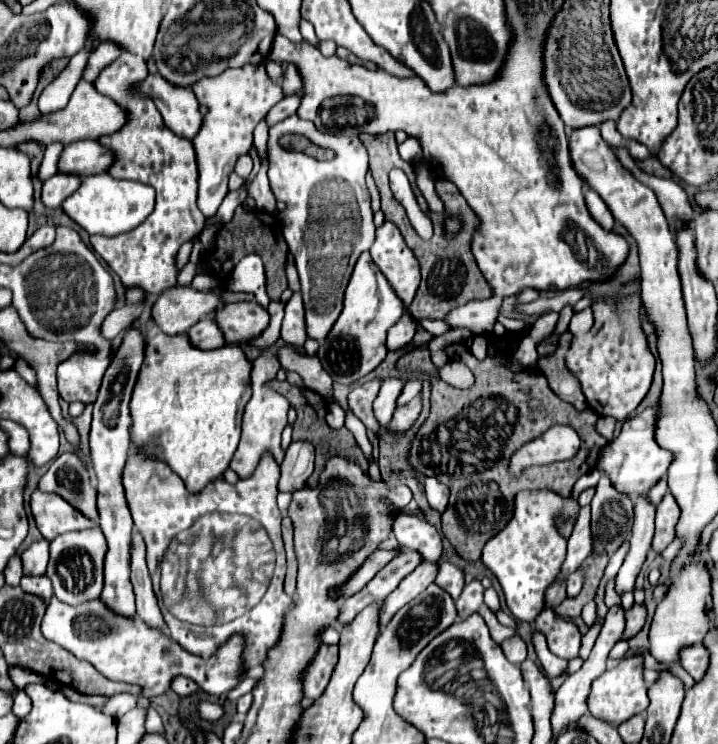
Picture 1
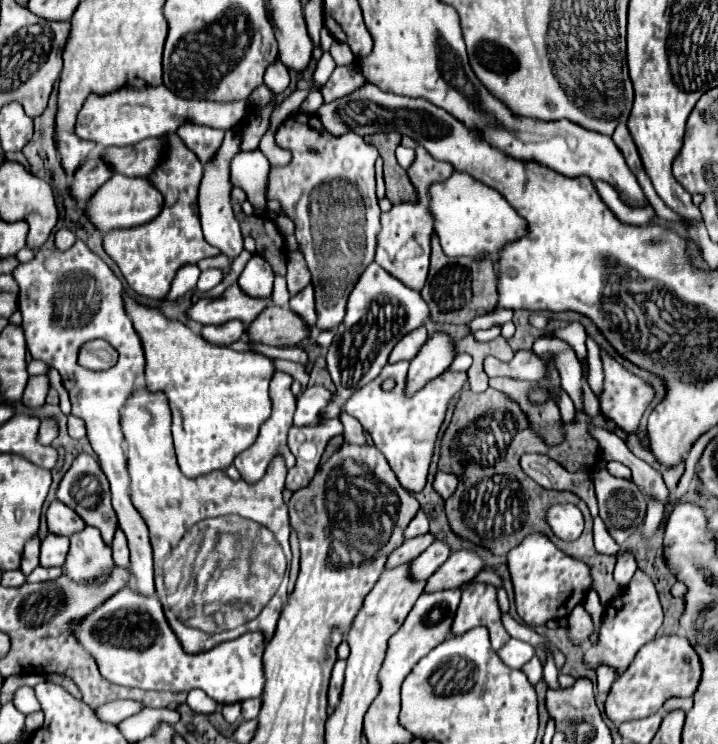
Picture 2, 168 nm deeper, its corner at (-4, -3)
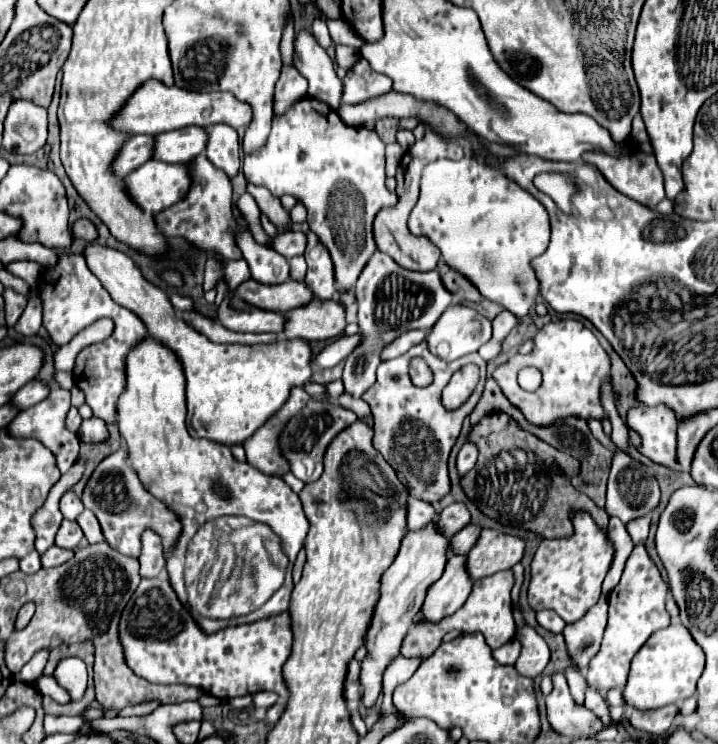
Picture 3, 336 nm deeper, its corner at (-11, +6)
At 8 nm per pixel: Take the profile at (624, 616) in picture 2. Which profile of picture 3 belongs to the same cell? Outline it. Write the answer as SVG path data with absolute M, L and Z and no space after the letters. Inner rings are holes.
M637 543L633 553L629 555L619 585L609 595L609 623L605 629L605 637L599 653L591 661L587 669L587 683L599 691L609 691L613 687L623 689L627 683L631 659L643 647L643 643L655 633L669 625L669 613L665 609L667 583L661 579L657 565L645 551L643 543Z

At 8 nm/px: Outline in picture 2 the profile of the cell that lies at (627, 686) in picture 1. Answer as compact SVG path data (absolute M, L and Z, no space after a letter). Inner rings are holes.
M662 636L648 642L636 660L614 680L604 702L606 716L612 722L628 722L654 714L670 696L692 696L700 684L702 664L696 650L682 636Z

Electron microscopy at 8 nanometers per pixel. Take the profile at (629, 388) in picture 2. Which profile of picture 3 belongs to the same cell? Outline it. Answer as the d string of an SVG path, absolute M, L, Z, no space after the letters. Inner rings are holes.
M665 405L656 409L635 407L627 413L629 429L637 431L641 445L637 451L657 465L677 471L677 419L675 413Z

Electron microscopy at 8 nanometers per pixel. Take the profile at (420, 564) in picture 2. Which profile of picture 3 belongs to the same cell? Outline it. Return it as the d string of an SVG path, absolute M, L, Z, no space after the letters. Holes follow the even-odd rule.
M467 525L463 527L463 531L455 533L451 537L451 555L467 555L467 551L477 543L479 535L481 535L481 525Z

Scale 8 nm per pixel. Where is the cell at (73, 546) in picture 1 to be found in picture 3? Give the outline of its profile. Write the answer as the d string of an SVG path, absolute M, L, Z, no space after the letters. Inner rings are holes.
M85 509L85 511L77 517L77 523L79 523L79 527L83 529L83 533L85 533L85 537L87 537L89 543L101 543L101 541L103 541L103 533L101 533L99 521L95 519L93 511Z

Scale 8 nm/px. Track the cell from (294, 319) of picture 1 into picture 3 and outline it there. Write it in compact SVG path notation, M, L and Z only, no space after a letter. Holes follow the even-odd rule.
M307 231L305 259L309 265L305 283L311 287L311 291L315 291L315 297L331 299L337 293L333 261L327 247L319 241L319 237L313 231Z

